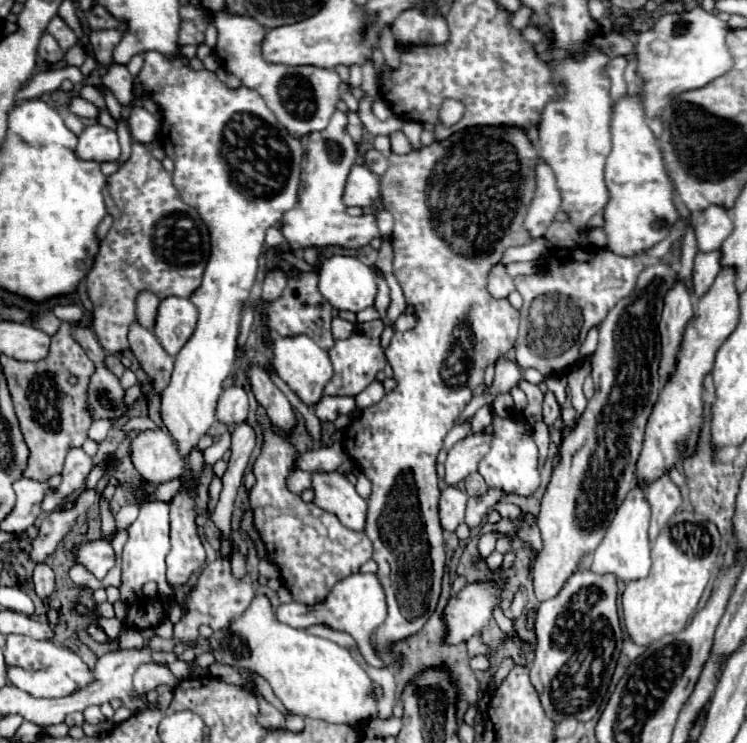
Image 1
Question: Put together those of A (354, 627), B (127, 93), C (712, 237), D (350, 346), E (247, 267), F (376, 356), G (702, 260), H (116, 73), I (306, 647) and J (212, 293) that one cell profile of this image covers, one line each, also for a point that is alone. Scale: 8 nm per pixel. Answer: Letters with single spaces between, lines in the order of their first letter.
A
B H
C
D F
E J
G
I

